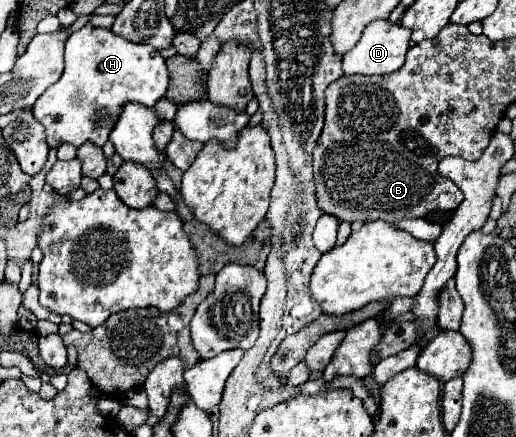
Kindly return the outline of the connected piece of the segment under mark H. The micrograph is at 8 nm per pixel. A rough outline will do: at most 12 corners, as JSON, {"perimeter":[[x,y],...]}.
{"perimeter":[[87,23],[31,109],[51,149],[103,147],[125,101],[153,107],[157,49]]}

